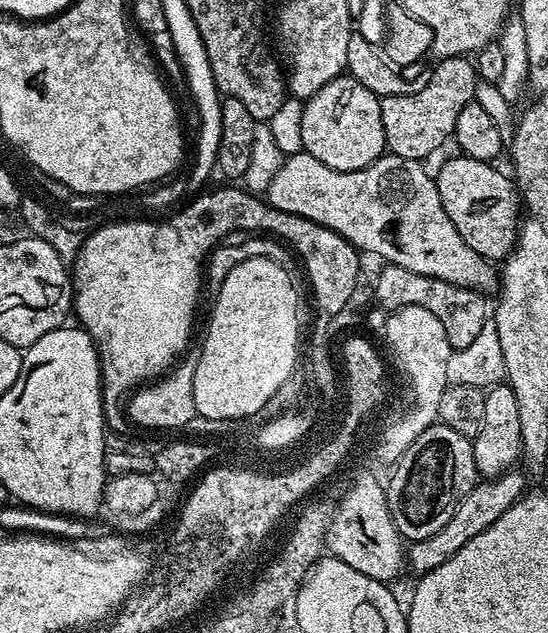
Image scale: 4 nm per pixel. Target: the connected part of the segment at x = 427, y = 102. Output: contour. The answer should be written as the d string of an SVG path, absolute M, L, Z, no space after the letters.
M467 56L441 57L435 62L432 74L418 91L406 95L390 95L380 98L382 131L388 153L402 159L423 162L444 140L454 134L454 123L462 107L469 105L477 96L478 78L475 64Z

